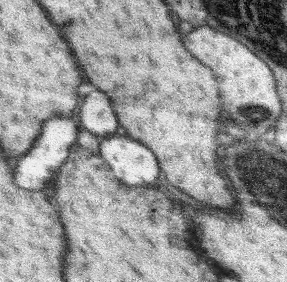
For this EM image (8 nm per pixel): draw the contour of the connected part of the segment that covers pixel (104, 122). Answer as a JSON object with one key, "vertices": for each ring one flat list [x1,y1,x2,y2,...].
{"vertices":[[92,91,80,111,81,128,94,135,110,135,118,129,110,99,102,91]]}

